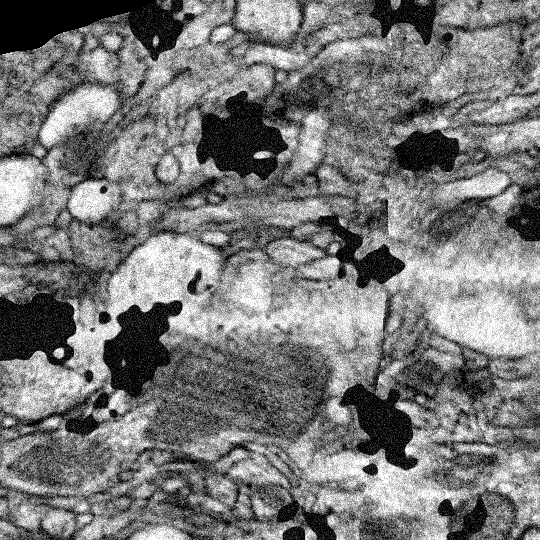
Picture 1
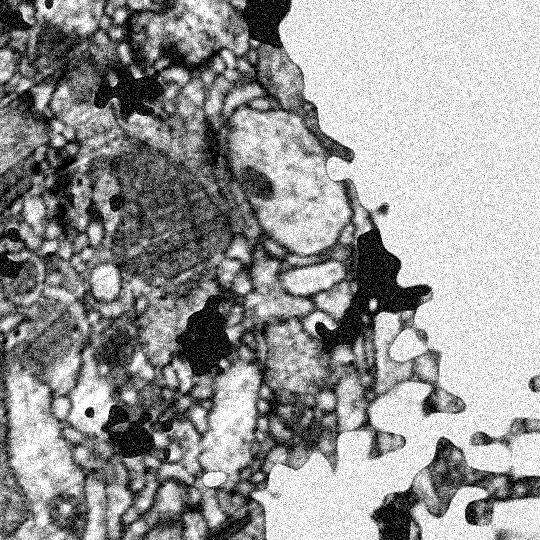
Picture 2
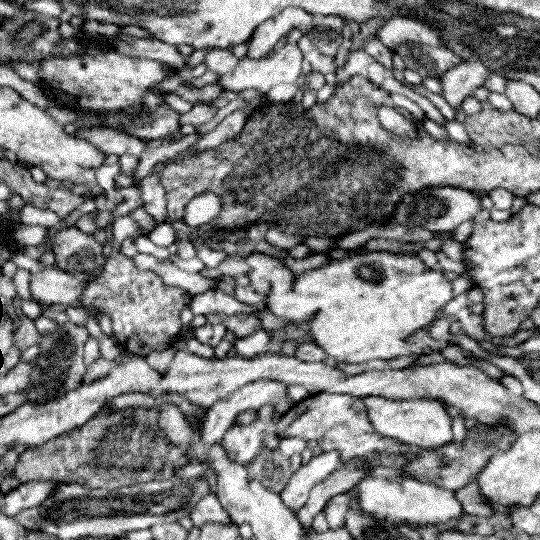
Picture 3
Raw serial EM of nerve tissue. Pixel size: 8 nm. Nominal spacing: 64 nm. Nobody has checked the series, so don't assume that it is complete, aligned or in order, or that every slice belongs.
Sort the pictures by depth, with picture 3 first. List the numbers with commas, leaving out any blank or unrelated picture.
3, 1, 2

